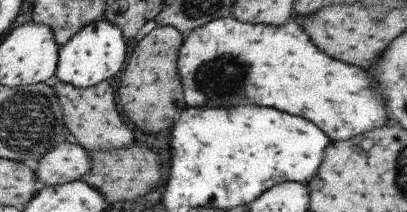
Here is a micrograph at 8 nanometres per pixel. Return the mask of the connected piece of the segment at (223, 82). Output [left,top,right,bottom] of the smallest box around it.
[176,16,388,141]

